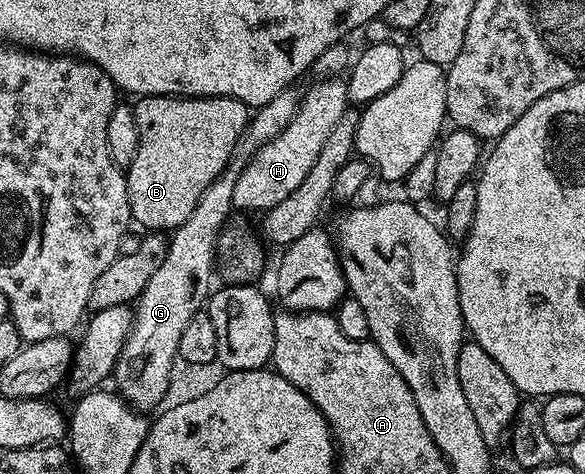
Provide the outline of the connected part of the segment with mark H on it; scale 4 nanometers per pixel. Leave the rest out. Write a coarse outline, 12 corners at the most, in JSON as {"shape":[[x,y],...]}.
{"shape":[[320,78],[234,182],[233,209],[272,208],[302,186],[350,106]]}

